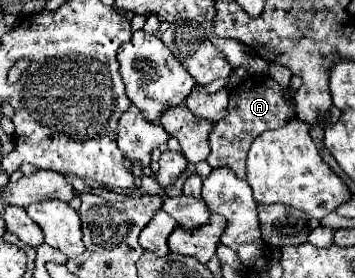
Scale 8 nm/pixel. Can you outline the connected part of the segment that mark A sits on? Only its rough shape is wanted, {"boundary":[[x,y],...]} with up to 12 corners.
{"boundary":[[274,79],[232,95],[210,133],[210,167],[246,179],[252,139],[294,117]]}

